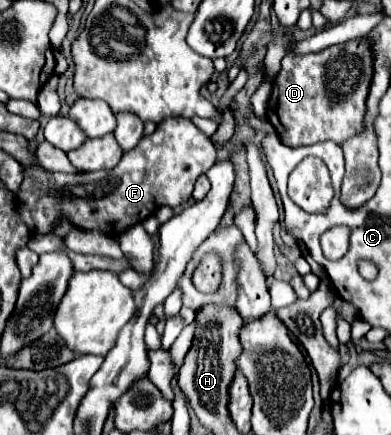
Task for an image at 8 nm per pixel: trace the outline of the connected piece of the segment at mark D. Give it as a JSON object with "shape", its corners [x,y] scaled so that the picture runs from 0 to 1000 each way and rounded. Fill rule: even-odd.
{"shape":[[[905,92],[870,106],[844,106],[818,120],[793,124],[731,124],[719,143],[719,161],[701,179],[696,216],[685,230],[685,280],[701,290],[711,313],[726,331],[762,340],[762,336],[793,336],[808,326],[849,322],[859,331],[875,331],[880,322],[900,317],[905,308],[921,308],[931,299],[931,267],[936,267],[936,225],[941,202],[951,189],[951,120],[941,106],[941,92]]]}

